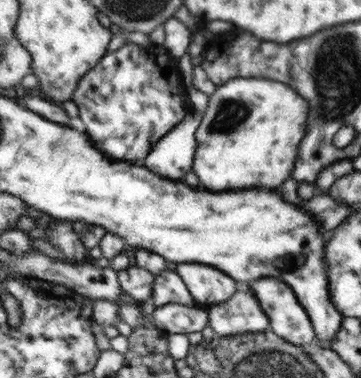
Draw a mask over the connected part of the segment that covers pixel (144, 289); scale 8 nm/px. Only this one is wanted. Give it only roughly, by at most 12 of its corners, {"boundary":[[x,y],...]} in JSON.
{"boundary":[[136,265],[119,273],[122,289],[140,303],[154,297],[155,272]]}

